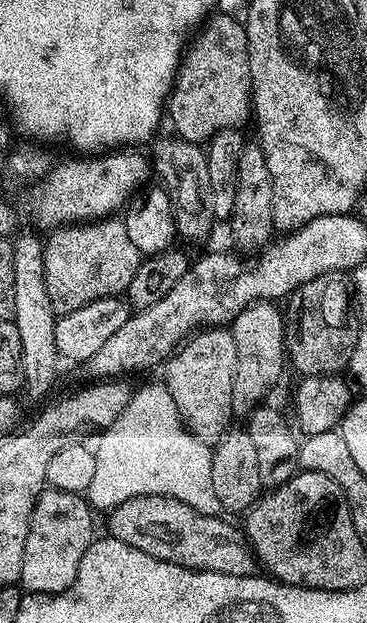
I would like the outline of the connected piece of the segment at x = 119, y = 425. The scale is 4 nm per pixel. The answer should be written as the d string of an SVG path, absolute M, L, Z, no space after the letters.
M144 385L128 398L128 406L110 423L108 428L99 434L100 442L94 445L94 480L86 494L86 500L93 510L110 511L113 506L120 505L127 497L137 493L162 493L185 501L211 517L221 512L221 505L214 495L213 476L211 474L212 452L209 442L200 441L184 425L178 415L178 407L174 407L174 395L170 395L167 385Z

